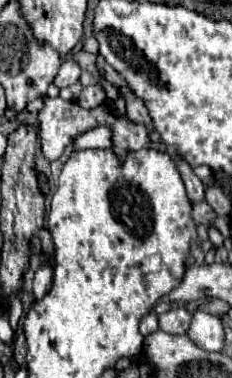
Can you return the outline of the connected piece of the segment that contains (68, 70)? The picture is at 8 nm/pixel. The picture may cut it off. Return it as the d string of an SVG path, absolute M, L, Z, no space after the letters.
M70 59L70 61L62 63L62 67L60 67L60 71L58 71L56 79L54 79L54 85L58 89L64 89L68 85L74 85L78 79L80 79L80 67L78 67L76 61Z

